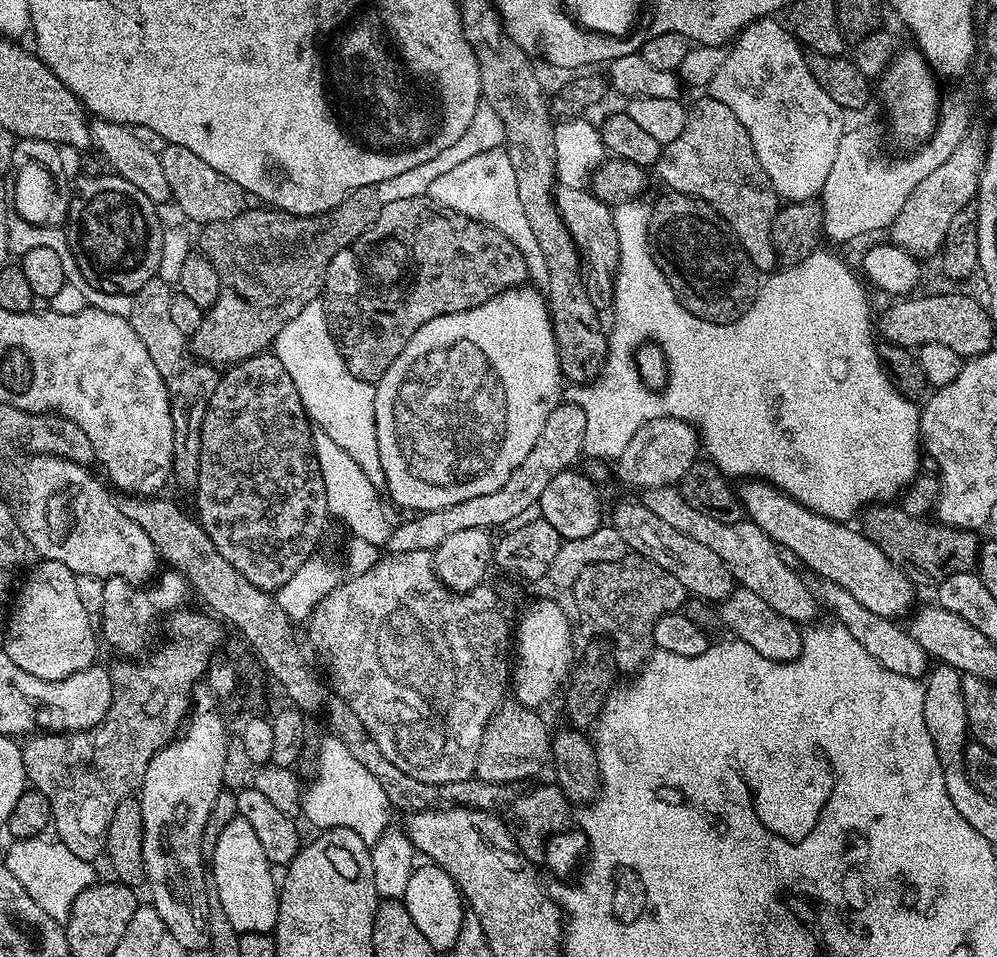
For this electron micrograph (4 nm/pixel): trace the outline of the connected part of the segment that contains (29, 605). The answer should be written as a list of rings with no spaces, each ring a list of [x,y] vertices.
[[[41,559],[39,563],[40,565],[29,574],[20,597],[18,592],[11,605],[10,615],[7,617],[8,633],[4,636],[2,651],[10,658],[10,662],[14,662],[14,666],[26,670],[26,674],[34,674],[34,678],[43,680],[70,678],[70,674],[78,674],[97,663],[98,632],[94,627],[93,617],[86,610],[86,606],[82,606],[82,598],[78,598],[76,573],[70,570],[70,566],[62,566],[62,562]]]

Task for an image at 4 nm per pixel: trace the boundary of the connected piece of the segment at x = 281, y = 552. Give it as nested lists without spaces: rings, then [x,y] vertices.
[[[265,350],[259,356],[252,356],[249,360],[242,360],[239,364],[231,365],[221,375],[202,422],[202,438],[200,439],[202,450],[198,462],[198,482],[194,485],[194,492],[196,492],[194,515],[200,521],[202,530],[210,534],[210,542],[214,542],[218,554],[222,554],[222,558],[226,558],[226,562],[230,562],[230,566],[234,566],[234,570],[238,570],[238,574],[246,578],[246,582],[254,582],[258,590],[275,594],[282,586],[286,586],[286,582],[290,582],[290,578],[294,578],[294,574],[298,574],[300,567],[312,559],[319,549],[316,547],[324,536],[324,527],[330,523],[326,502],[326,482],[322,482],[320,467],[312,454],[313,435],[314,428],[302,406],[302,398],[298,398],[298,390],[294,390],[294,378],[286,374],[282,362],[278,362],[278,358],[271,351]]]

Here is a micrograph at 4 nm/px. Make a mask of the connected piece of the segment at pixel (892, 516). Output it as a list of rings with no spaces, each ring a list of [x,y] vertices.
[[[876,502],[863,509],[864,524],[862,531],[890,562],[894,562],[908,575],[913,585],[932,584],[938,586],[950,574],[971,572],[976,566],[976,557],[980,554],[981,541],[976,540],[977,533],[962,528],[945,527],[941,523],[912,517],[903,512],[900,506],[892,502]]]

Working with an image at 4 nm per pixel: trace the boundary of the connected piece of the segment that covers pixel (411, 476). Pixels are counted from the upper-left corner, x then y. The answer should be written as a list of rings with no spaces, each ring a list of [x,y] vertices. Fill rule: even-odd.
[[[532,286],[511,288],[486,302],[482,306],[474,306],[458,314],[446,314],[438,318],[430,318],[418,330],[414,330],[414,338],[406,342],[402,354],[394,358],[390,370],[382,374],[382,378],[375,381],[374,394],[374,426],[378,430],[378,458],[382,458],[382,474],[386,496],[393,500],[400,508],[409,508],[409,513],[437,512],[446,506],[454,506],[454,502],[466,502],[470,498],[482,498],[482,494],[494,494],[526,462],[526,454],[534,450],[534,442],[538,442],[538,434],[542,434],[542,426],[546,426],[546,418],[561,403],[560,363],[556,353],[556,339],[552,329],[552,315],[548,312],[548,302],[543,291]]]

